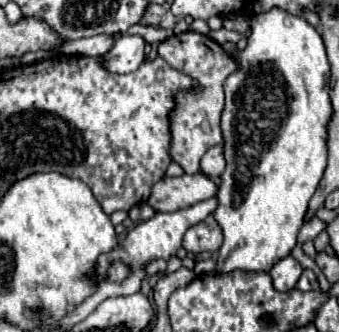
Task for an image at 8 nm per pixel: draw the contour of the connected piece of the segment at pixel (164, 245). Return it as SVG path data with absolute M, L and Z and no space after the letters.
M212 197L212 199L208 199L208 201L200 201L200 203L196 203L196 205L188 207L188 209L182 209L182 211L156 213L152 219L138 223L138 225L126 235L126 239L120 241L120 245L118 245L114 251L110 251L108 255L100 255L98 267L96 267L98 279L102 281L102 279L106 277L108 263L114 261L114 259L124 261L124 263L126 263L128 267L132 267L132 269L142 267L142 265L146 265L146 263L150 263L150 261L154 261L154 259L166 259L166 261L168 261L168 259L178 251L178 247L182 245L184 233L186 233L192 225L200 223L202 219L206 219L206 217L216 209L216 203L218 203L216 197Z

